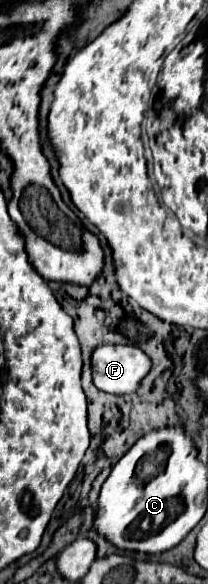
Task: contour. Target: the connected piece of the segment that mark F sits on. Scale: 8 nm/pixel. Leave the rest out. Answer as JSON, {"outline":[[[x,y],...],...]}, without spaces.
{"outline":[[[102,345],[92,351],[92,379],[104,393],[124,395],[138,389],[152,363],[132,345]]]}

